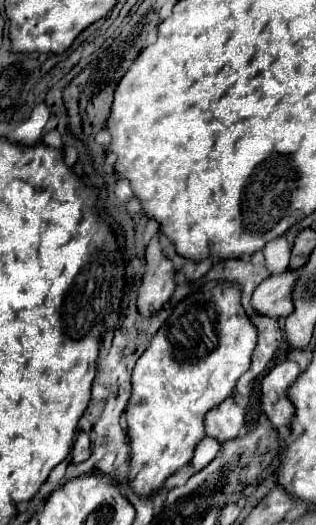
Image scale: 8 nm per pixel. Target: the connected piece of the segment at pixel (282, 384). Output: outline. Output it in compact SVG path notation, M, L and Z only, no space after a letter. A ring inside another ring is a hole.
M284 360L276 364L262 380L262 408L270 422L280 426L290 426L294 420L294 404L288 398L288 388L300 376L300 366L294 360Z

